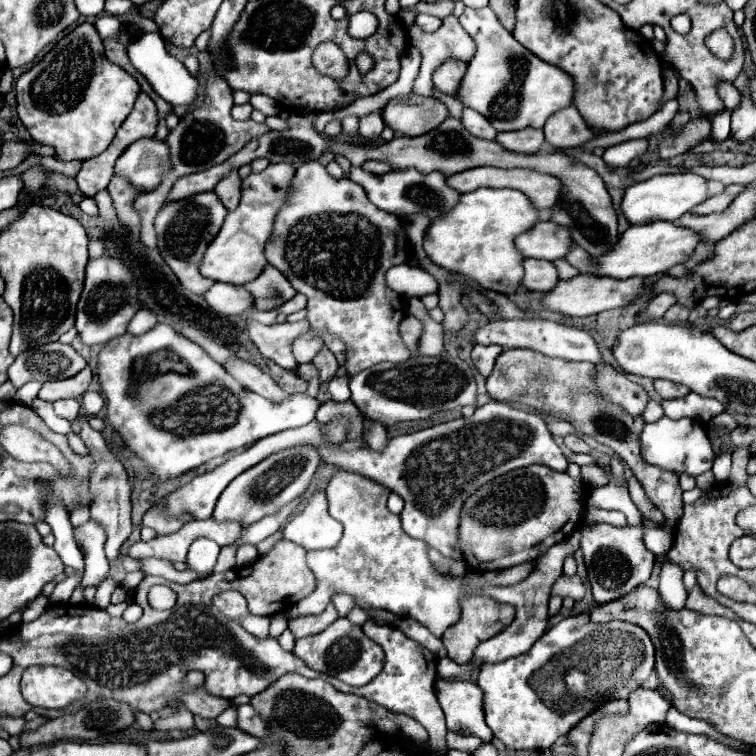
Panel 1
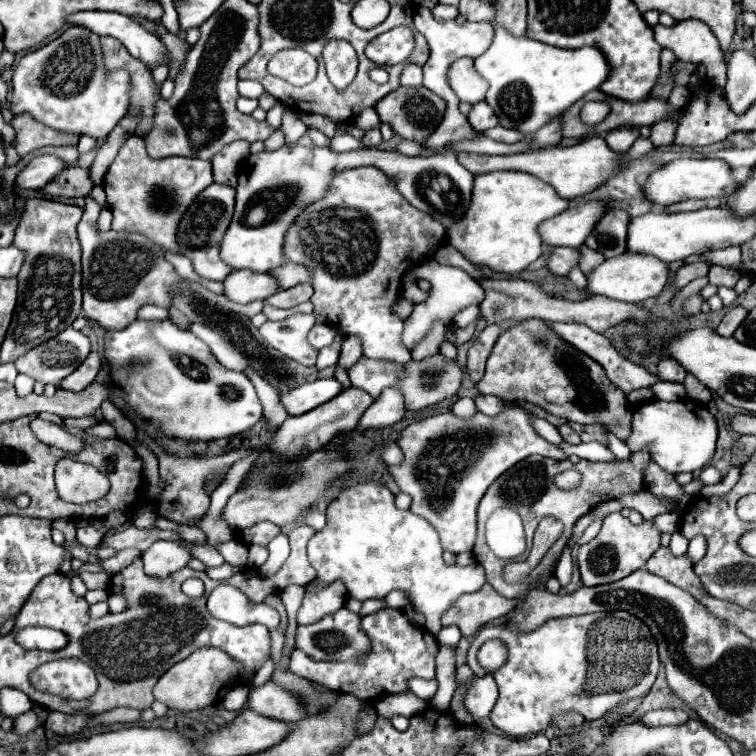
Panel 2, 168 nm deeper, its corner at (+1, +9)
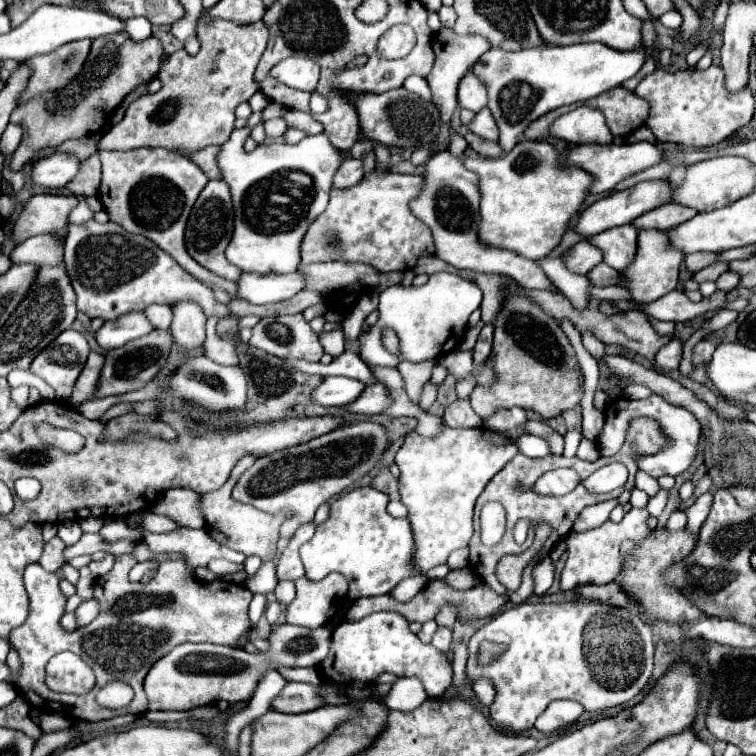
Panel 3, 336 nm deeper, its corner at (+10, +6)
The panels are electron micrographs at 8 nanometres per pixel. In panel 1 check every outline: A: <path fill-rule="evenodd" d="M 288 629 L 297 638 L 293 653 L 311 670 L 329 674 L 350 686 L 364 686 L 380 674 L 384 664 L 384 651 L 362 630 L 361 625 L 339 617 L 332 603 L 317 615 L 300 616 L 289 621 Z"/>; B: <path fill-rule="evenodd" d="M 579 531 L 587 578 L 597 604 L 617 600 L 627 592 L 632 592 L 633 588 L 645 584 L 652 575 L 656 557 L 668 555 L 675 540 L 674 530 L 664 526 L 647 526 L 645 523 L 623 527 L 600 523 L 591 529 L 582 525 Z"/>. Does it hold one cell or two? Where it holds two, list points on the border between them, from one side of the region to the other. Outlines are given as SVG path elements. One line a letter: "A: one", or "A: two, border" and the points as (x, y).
A: two, border (339, 617), (320, 631), (297, 639)
B: two, border (643, 525), (642, 541), (656, 556)

